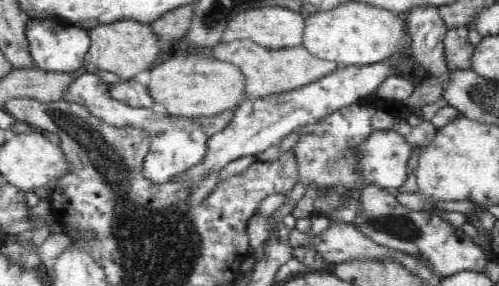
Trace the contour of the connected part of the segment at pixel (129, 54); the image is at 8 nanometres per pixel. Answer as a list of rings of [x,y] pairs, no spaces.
[[[134,20],[115,21],[92,28],[88,35],[91,41],[90,59],[95,67],[111,71],[122,80],[132,80],[138,73],[150,70],[160,55],[162,42],[149,24],[141,24]]]

